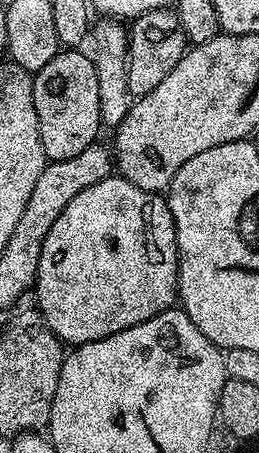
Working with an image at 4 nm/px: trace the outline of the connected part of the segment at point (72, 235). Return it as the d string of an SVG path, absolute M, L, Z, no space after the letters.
M118 176L102 178L97 184L85 188L67 206L61 216L49 228L49 236L45 236L45 244L41 248L41 260L37 268L37 278L33 287L33 294L39 297L37 309L49 324L49 328L59 337L59 341L70 344L72 347L80 346L93 340L101 340L105 336L113 336L125 328L133 328L133 324L141 324L161 312L172 309L176 305L179 292L179 249L175 243L175 225L173 216L167 207L166 197L155 192L148 192L137 188L133 183L124 181Z

